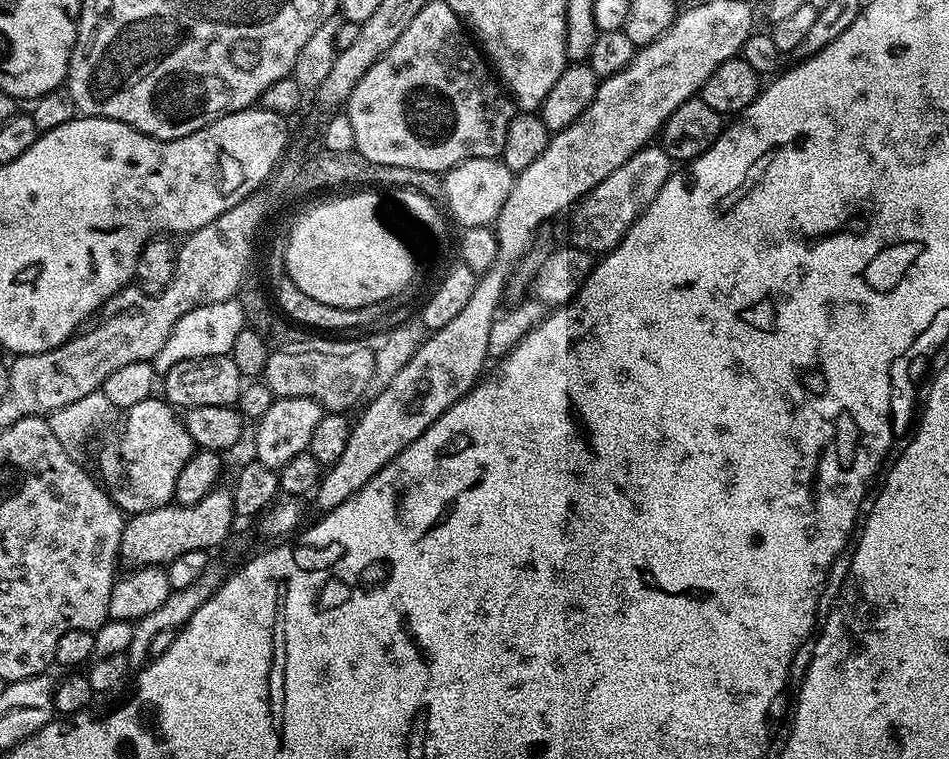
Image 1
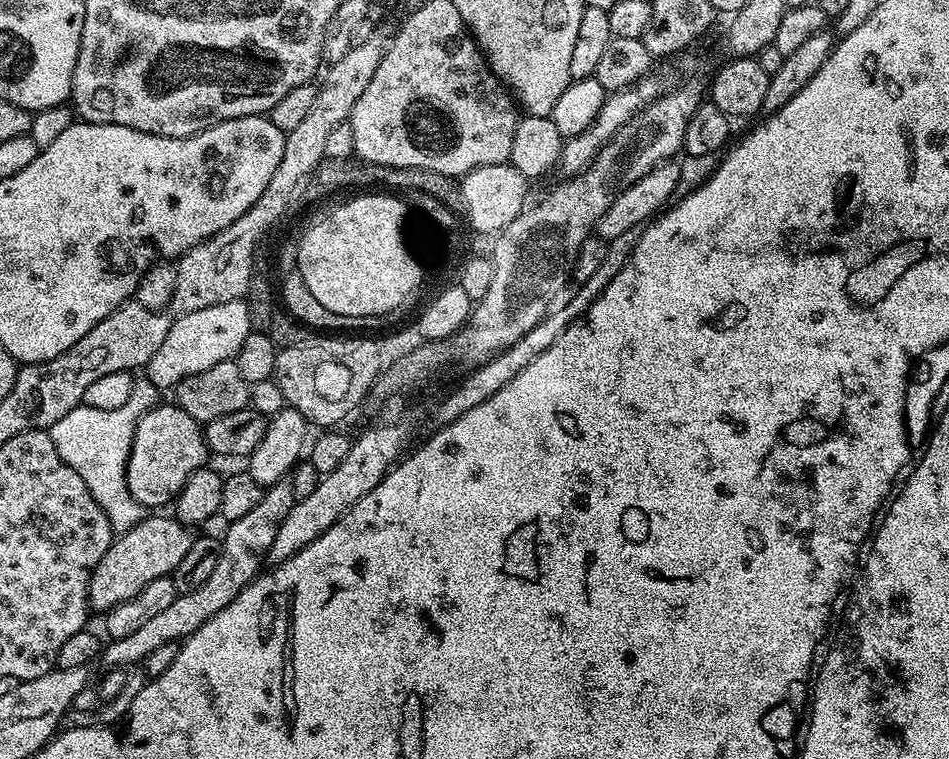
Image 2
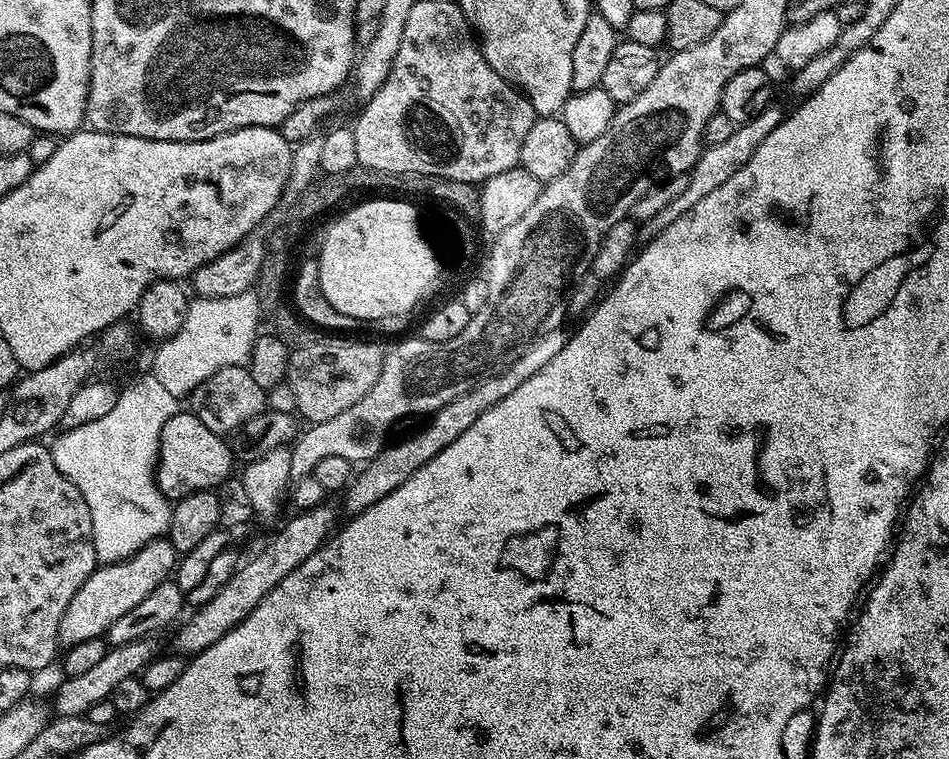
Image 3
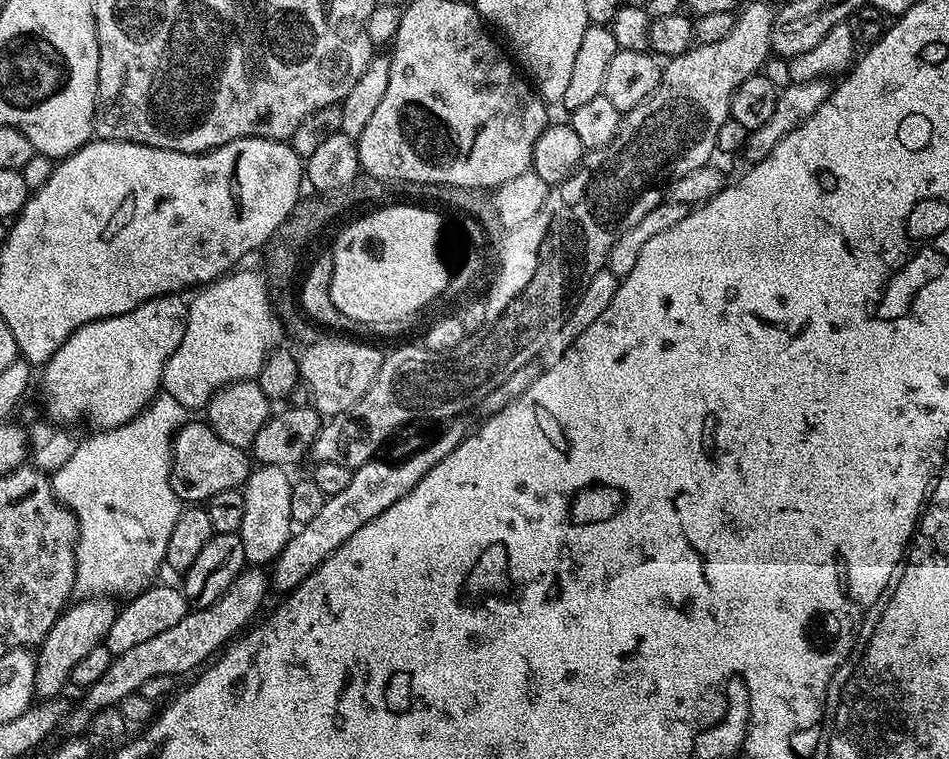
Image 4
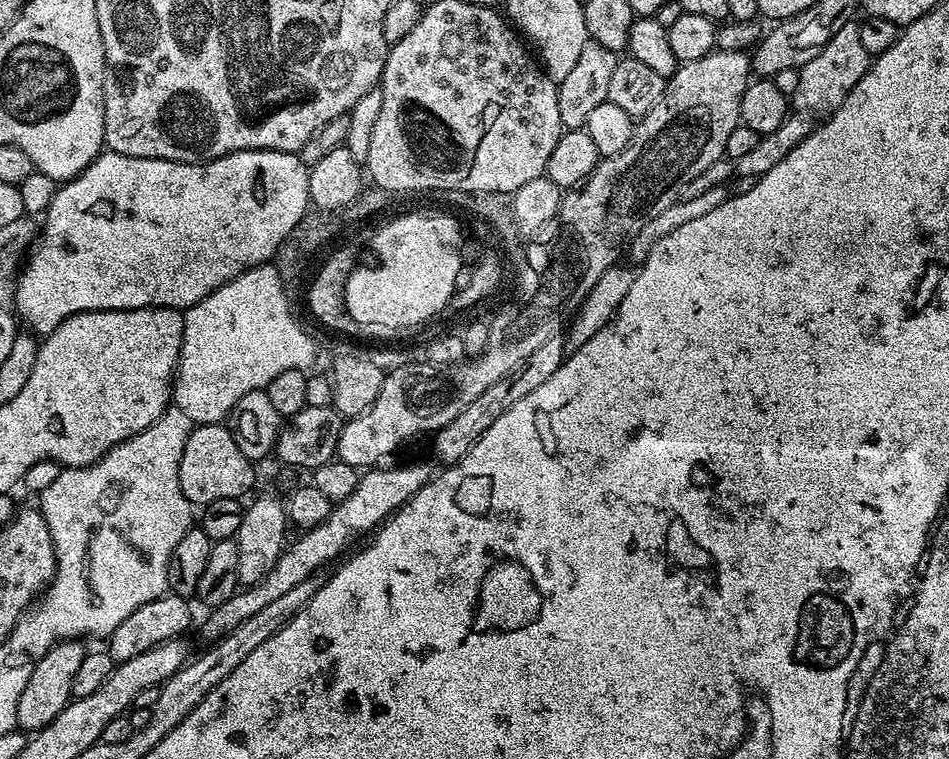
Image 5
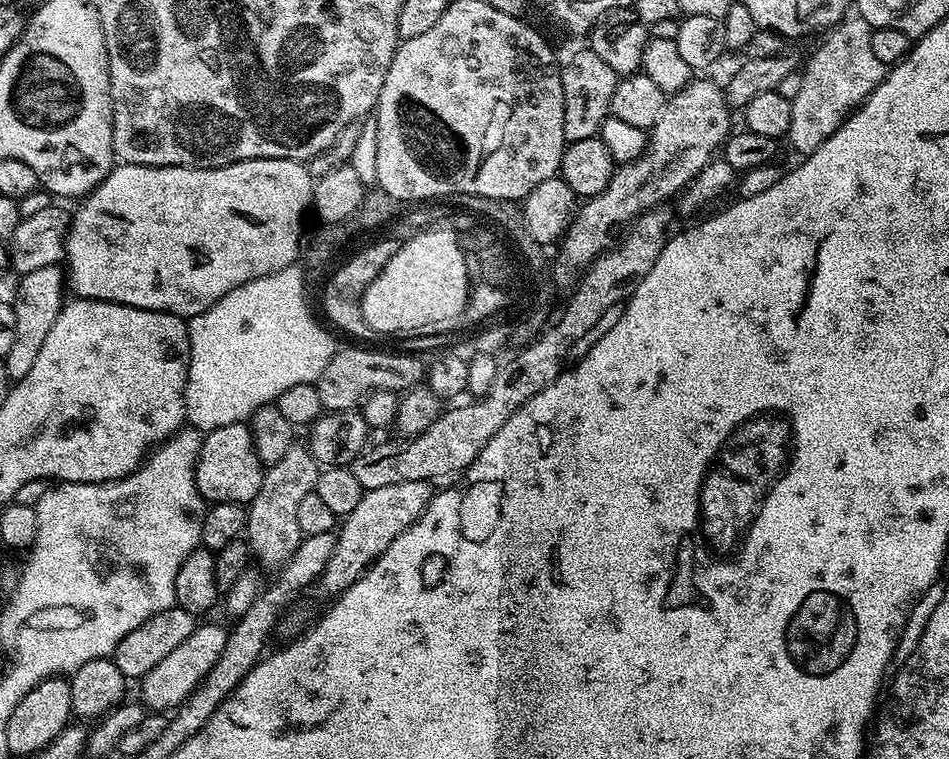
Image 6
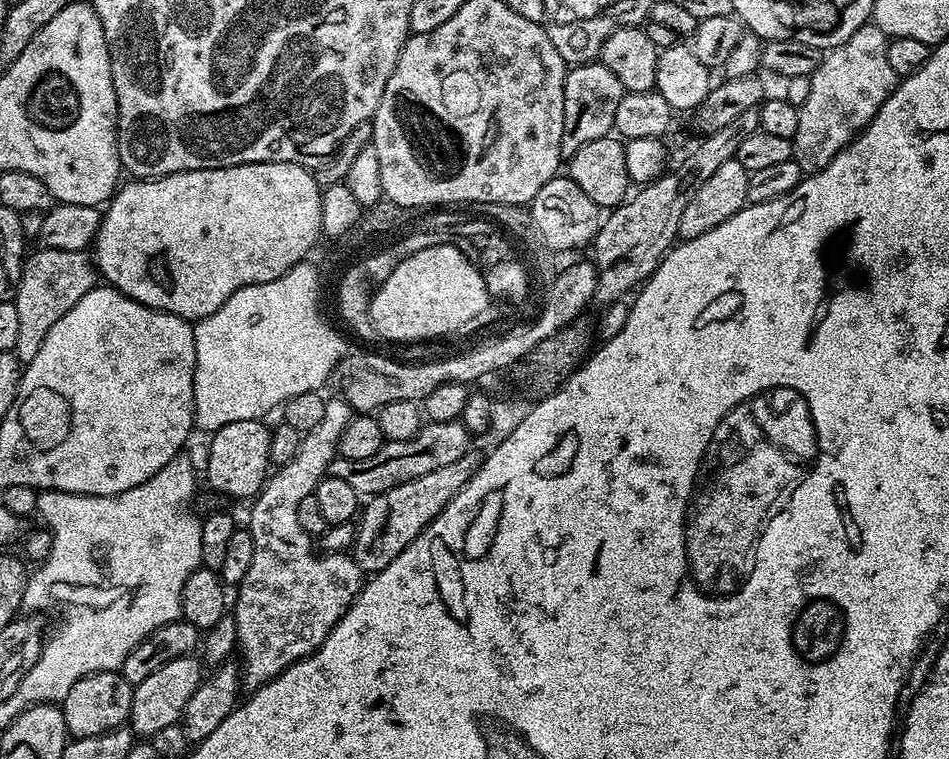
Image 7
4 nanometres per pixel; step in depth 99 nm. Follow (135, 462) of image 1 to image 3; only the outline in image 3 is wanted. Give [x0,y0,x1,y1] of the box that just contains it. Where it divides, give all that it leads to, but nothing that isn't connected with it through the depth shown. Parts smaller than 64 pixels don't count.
[156,410,234,502]

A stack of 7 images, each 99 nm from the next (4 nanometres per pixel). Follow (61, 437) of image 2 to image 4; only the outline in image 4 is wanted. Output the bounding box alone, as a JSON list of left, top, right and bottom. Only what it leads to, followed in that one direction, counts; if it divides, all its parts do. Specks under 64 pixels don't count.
[51,425,182,598]

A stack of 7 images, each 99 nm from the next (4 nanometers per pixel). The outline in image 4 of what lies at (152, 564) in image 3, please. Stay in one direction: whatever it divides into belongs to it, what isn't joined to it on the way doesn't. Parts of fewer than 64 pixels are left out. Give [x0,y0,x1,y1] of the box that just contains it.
[34,598,118,700]

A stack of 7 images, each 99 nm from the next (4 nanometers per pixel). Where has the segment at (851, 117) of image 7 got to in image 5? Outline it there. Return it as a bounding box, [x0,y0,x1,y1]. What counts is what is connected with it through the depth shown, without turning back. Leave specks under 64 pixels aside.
[790,22,870,118]

